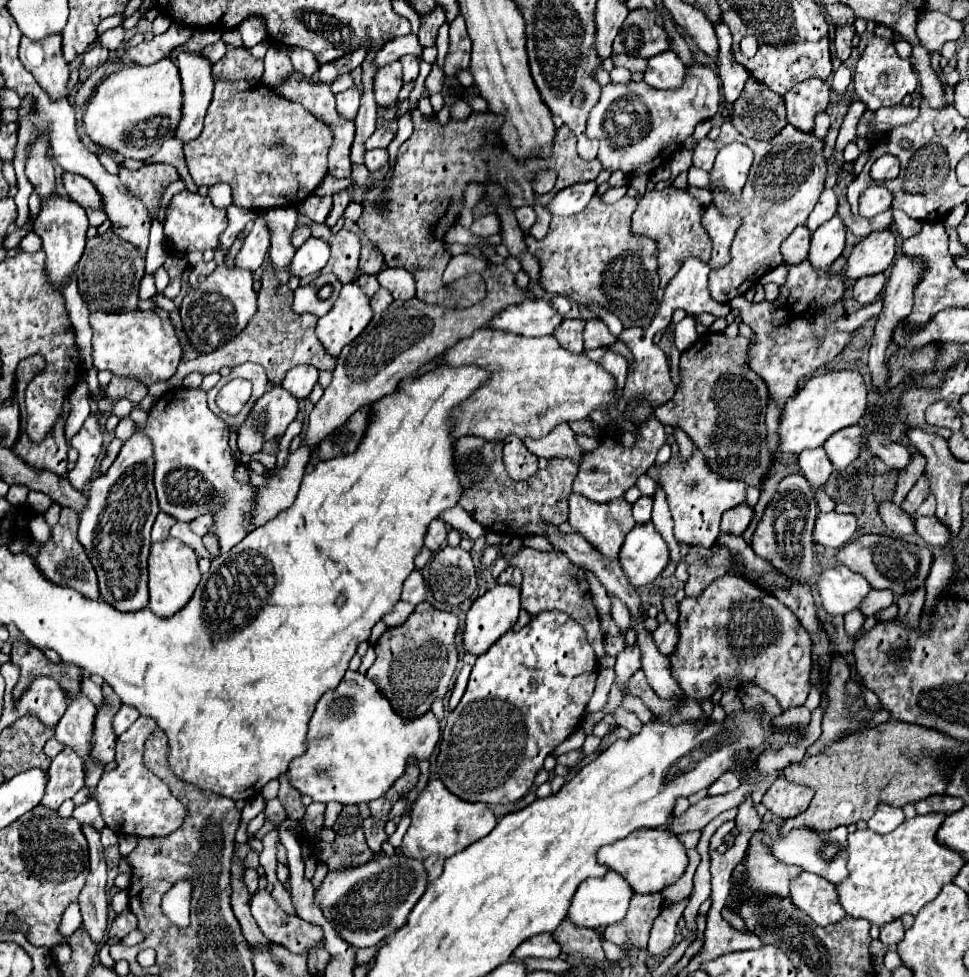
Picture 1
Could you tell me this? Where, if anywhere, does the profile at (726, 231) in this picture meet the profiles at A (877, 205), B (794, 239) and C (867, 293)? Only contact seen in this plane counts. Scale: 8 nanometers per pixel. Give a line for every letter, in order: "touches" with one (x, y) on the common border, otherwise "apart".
A: apart
B: apart
C: apart

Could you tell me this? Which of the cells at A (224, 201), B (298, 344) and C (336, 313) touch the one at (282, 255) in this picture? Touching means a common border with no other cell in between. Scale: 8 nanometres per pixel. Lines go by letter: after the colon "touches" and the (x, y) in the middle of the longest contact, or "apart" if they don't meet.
A: apart
B: touches (278, 271)
C: apart

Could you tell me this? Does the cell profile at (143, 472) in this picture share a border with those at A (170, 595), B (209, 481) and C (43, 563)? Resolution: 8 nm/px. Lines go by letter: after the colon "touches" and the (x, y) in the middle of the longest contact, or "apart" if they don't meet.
A: touches (147, 575)
B: touches (154, 461)
C: touches (88, 556)

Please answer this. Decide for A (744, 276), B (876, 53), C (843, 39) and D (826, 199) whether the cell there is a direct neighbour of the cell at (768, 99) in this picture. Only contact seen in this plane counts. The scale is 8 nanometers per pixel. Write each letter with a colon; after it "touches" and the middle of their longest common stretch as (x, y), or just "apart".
A: touches (752, 137)
B: apart
C: apart
D: apart

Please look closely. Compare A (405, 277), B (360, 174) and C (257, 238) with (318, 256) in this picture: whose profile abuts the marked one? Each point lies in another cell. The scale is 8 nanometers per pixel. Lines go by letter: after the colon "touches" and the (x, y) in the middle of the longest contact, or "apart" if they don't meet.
A: apart
B: apart
C: apart

